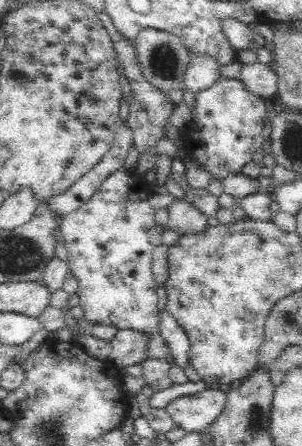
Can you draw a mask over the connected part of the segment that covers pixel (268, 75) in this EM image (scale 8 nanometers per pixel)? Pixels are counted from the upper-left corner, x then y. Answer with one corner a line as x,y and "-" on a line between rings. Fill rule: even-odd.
256,61
253,64
242,64
240,81
243,83
245,90
262,98
271,98
277,94
278,80
275,71

